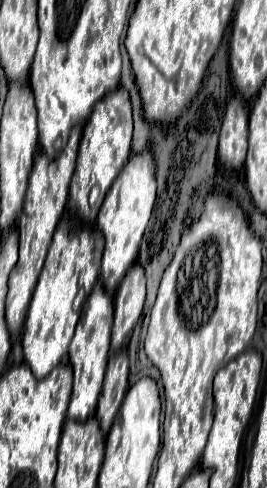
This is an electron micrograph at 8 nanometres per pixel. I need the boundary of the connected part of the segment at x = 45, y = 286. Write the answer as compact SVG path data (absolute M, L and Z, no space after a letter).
M67 220L59 222L37 288L33 292L23 332L23 356L37 378L45 378L67 354L69 342L81 316L83 302L97 282L101 268L101 252L103 238L97 230L89 230Z

